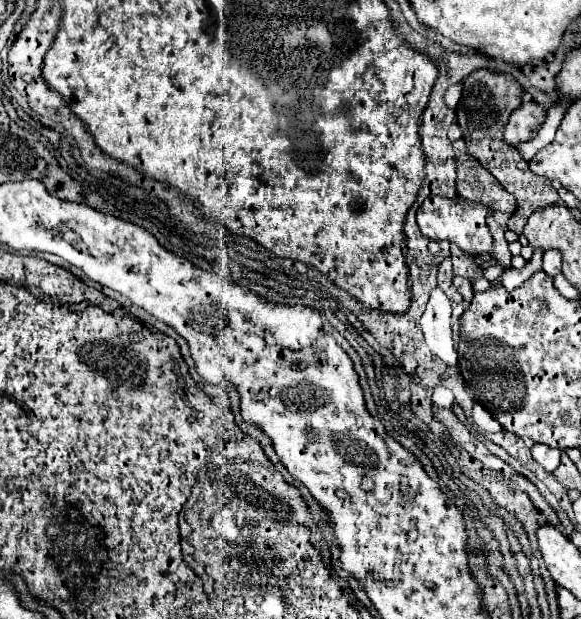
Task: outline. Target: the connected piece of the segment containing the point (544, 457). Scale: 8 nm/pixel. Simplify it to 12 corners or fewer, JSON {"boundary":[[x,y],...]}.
{"boundary":[[535,443],[533,459],[553,473],[559,465],[559,449]]}

